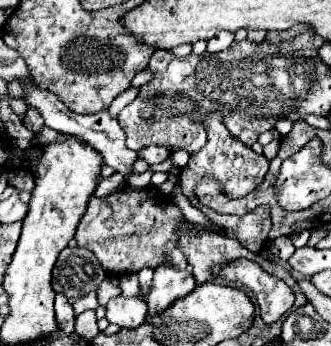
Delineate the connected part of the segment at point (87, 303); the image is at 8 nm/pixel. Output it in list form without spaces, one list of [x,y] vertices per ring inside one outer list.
[[[87,293],[85,297],[81,297],[79,301],[75,301],[73,303],[73,313],[75,313],[75,317],[77,315],[81,315],[83,311],[87,311],[87,309],[95,309],[97,307],[97,295],[95,293]]]

